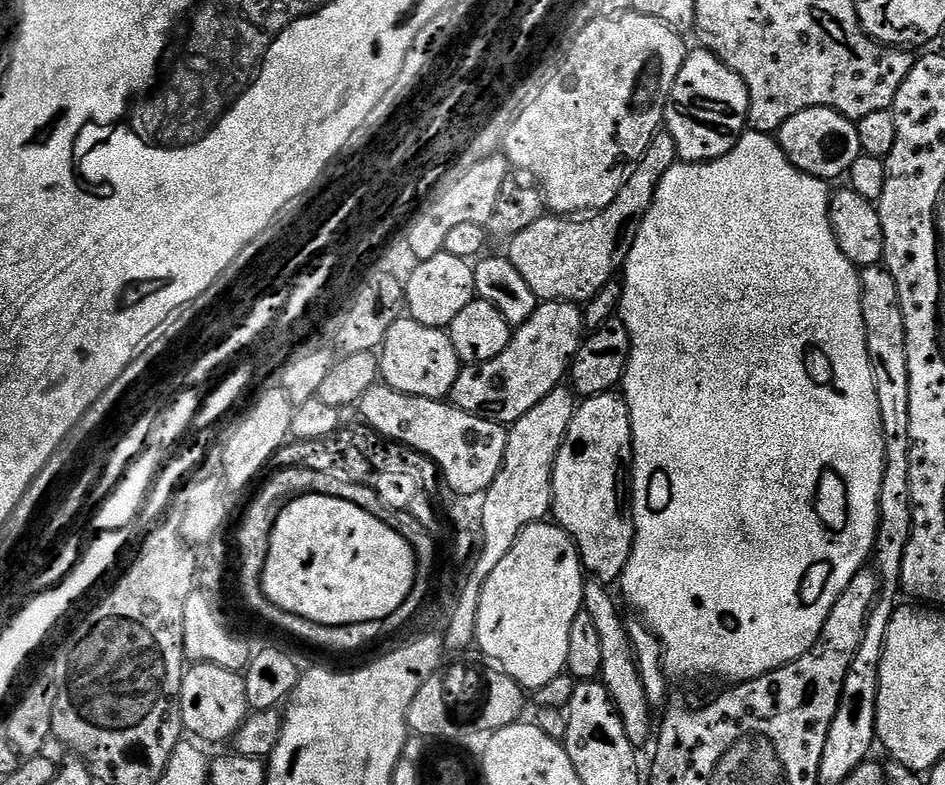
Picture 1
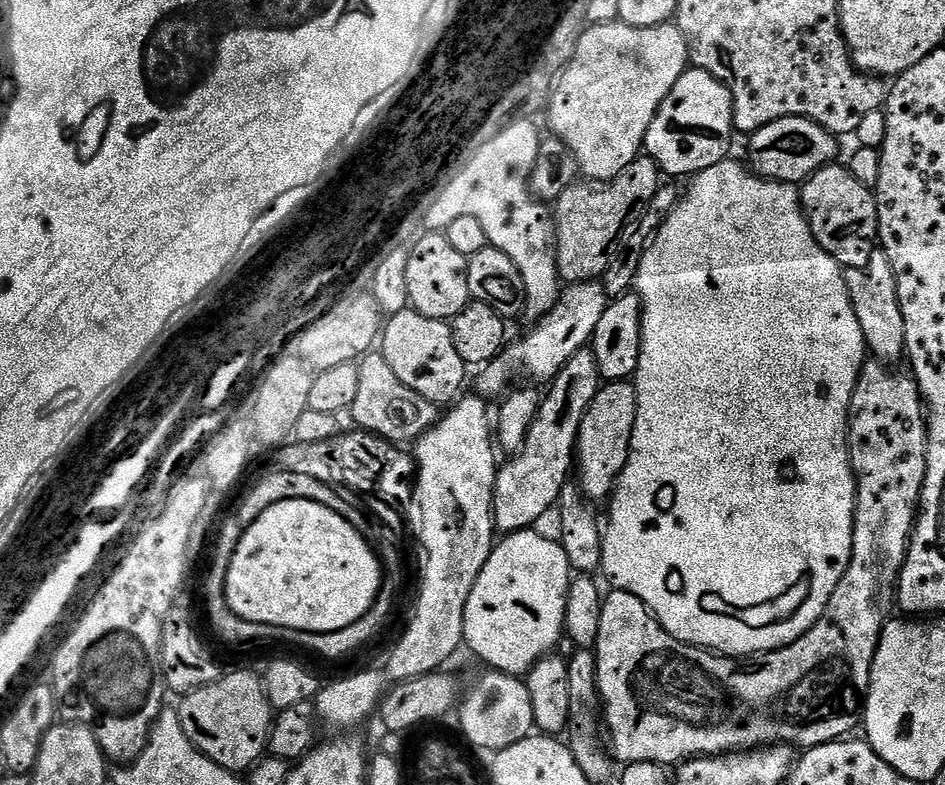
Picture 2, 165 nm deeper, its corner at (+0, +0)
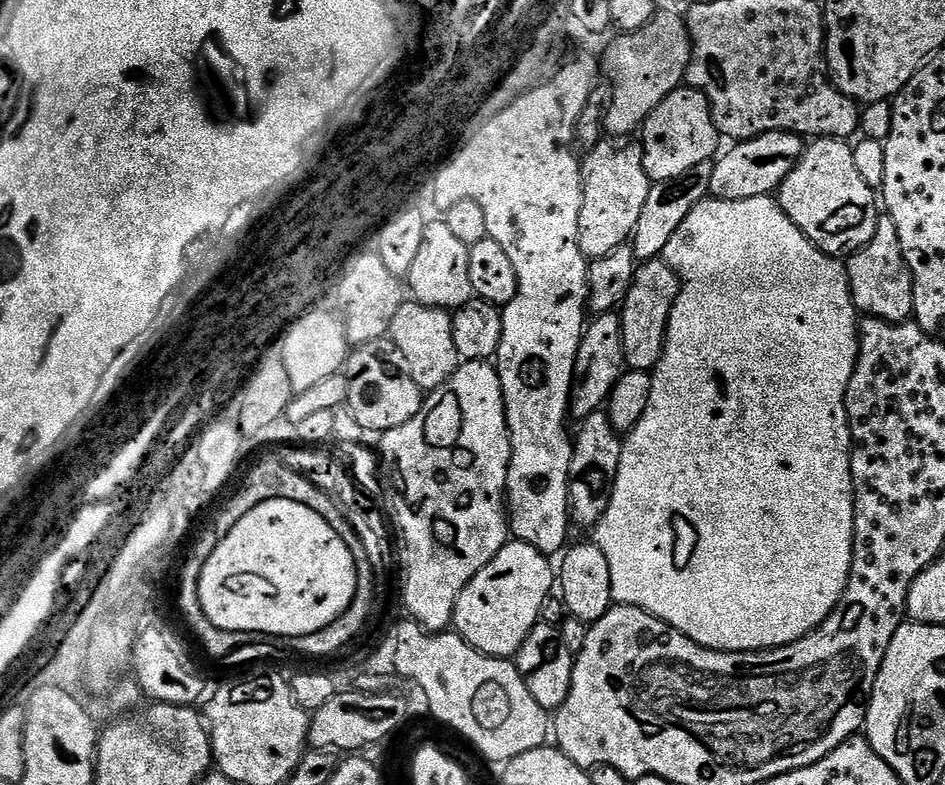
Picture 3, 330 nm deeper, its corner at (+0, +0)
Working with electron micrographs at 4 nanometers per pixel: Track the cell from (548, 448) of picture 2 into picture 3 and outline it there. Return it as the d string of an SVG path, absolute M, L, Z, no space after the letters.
M615 311L601 312L596 321L589 323L578 346L578 358L572 375L572 402L570 416L573 421L585 420L590 414L607 405L608 395L626 371L622 346L622 322Z

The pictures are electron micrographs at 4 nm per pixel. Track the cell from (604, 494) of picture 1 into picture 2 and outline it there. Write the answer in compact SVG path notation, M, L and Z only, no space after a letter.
M628 380L608 382L590 402L586 418L582 418L580 433L576 439L575 467L578 469L580 491L589 501L607 501L616 486L616 480L628 461L632 431L636 421L636 386Z

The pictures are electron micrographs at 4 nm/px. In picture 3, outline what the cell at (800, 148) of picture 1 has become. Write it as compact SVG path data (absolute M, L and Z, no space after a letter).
M767 132L752 140L733 143L731 147L724 157L721 155L712 164L710 193L717 200L772 196L779 189L780 183L788 177L790 170L794 170L796 163L803 158L806 140L792 132Z

